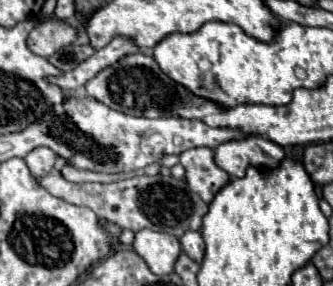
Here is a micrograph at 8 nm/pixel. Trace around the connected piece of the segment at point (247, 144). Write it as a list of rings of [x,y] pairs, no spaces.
[[[248,136],[244,140],[230,140],[214,148],[216,164],[232,178],[242,178],[250,166],[258,170],[278,168],[286,158],[282,146],[262,136]]]

